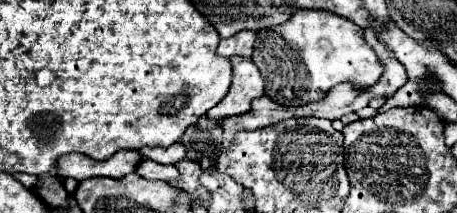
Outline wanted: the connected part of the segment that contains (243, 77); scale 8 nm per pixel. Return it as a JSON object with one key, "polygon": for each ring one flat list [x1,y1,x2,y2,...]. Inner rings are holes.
{"polygon":[[237,56,229,60,233,66,233,82,231,82,227,96,207,112,207,118,213,118,213,120,235,116,235,114,245,114,249,112,251,100,263,96,265,82,257,66,251,60,237,58]]}

